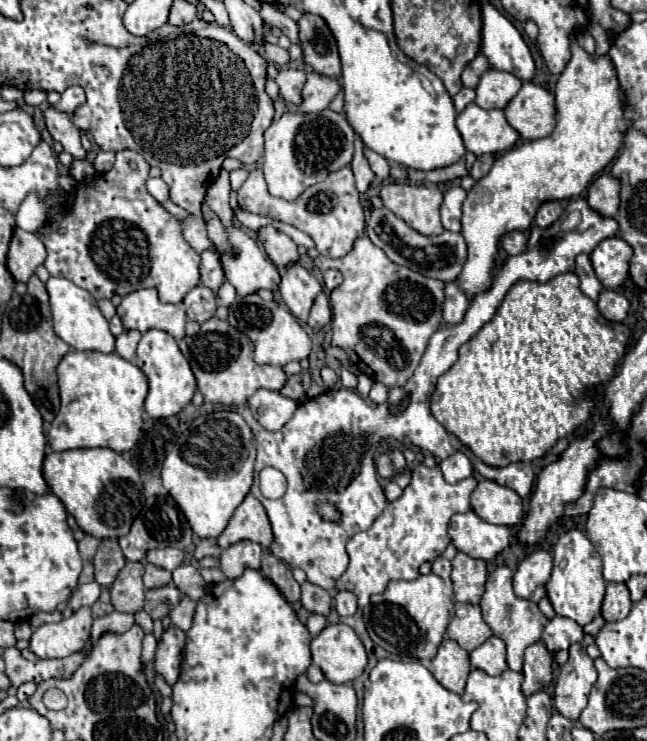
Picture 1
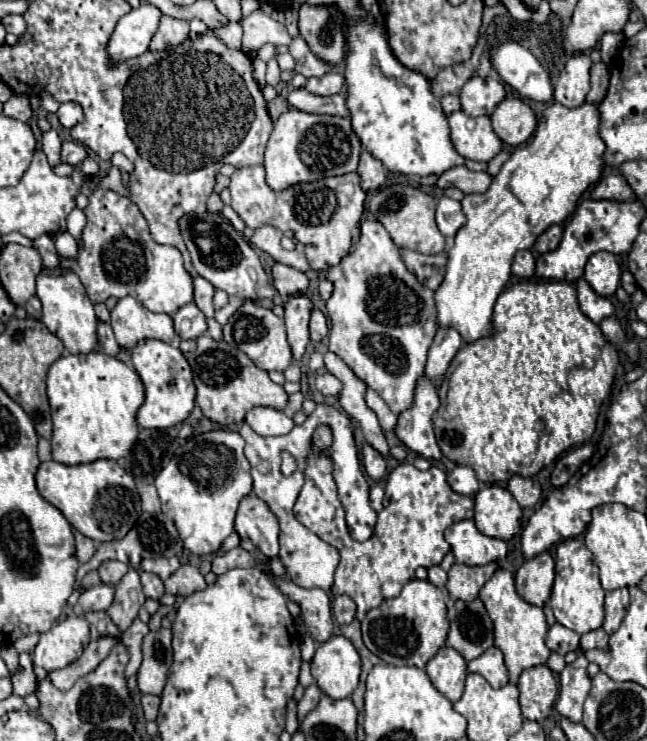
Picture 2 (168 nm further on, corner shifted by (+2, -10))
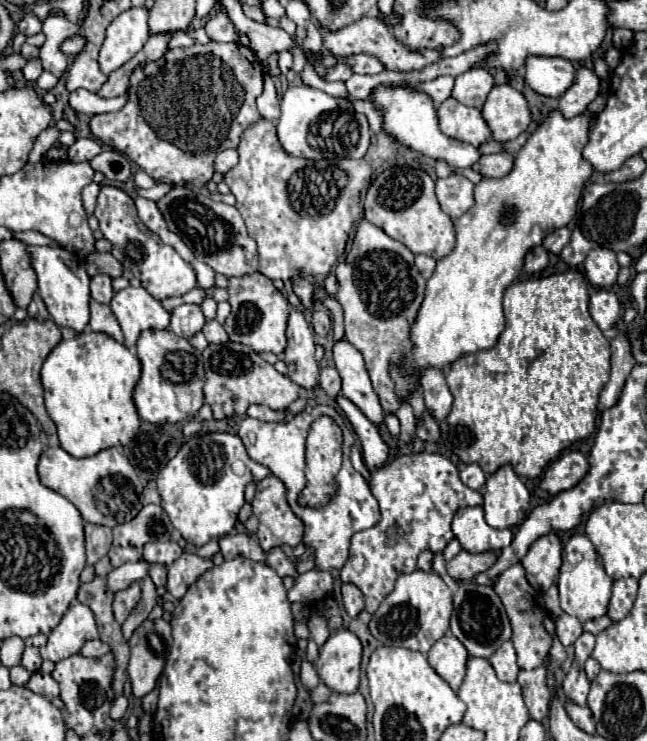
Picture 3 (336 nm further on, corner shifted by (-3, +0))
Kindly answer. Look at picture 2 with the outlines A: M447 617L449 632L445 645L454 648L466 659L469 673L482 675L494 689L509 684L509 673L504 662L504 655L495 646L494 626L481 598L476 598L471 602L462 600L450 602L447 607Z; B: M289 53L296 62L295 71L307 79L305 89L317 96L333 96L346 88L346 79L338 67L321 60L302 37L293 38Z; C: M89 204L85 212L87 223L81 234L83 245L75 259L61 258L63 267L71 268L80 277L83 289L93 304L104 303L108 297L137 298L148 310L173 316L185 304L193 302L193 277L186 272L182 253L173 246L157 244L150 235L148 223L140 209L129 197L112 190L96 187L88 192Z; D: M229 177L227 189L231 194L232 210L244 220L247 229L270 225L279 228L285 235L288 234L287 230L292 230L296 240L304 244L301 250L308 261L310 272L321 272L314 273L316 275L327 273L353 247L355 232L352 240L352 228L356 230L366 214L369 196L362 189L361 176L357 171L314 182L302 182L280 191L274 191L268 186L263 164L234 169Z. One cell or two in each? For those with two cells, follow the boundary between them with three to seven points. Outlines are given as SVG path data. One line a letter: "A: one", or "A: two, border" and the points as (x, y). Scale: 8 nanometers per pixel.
A: two, border (494, 645), (491, 645), (480, 655), (467, 662)
B: two, border (338, 70), (322, 75), (307, 79)
C: one
D: one

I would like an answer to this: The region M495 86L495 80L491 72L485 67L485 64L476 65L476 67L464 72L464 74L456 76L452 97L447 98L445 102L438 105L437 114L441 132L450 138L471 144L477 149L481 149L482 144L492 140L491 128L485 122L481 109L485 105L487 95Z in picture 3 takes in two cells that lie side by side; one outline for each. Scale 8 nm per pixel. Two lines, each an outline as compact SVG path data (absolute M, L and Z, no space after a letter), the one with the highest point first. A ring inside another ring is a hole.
M485 64L476 65L455 77L452 97L465 106L482 109L487 95L495 86L495 80Z
M453 97L438 105L441 132L466 144L481 149L482 144L492 140L492 132L481 109L465 106Z

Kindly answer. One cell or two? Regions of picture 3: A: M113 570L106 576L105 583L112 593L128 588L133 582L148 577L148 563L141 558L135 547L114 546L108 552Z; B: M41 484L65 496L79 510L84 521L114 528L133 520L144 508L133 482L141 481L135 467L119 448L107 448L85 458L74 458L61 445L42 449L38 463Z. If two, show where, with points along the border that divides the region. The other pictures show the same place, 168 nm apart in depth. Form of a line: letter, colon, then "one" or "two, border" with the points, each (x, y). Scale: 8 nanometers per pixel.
A: two, border (141, 558), (137, 561), (126, 561), (113, 568)
B: one

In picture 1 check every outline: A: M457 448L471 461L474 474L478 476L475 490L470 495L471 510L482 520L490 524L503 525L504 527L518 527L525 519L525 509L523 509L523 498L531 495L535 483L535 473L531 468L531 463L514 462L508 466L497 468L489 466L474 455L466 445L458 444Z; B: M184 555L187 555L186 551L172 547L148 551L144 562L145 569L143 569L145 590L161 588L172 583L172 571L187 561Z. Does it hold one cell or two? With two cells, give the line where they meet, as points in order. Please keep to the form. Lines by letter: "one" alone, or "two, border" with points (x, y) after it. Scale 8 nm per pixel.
A: two, border (478, 478), (492, 479), (501, 485), (510, 487), (522, 498)
B: two, border (145, 562), (153, 563), (171, 572)

